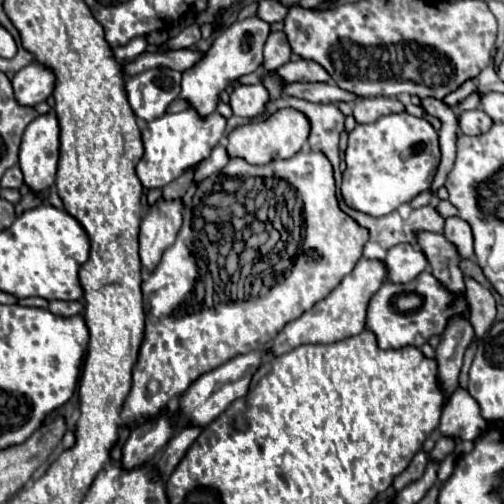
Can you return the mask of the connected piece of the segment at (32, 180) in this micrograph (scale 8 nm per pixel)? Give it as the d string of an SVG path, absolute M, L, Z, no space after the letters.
M55 113L39 115L23 133L19 167L33 191L45 191L55 183L59 163L59 121Z

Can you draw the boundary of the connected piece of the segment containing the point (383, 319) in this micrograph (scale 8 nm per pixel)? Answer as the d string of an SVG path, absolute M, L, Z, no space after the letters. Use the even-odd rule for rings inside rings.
M423 271L409 283L391 283L385 281L381 289L373 295L367 311L367 329L375 333L377 343L381 349L401 349L407 345L421 347L427 343L433 335L441 335L453 317L469 317L469 299L465 295L457 295L451 289L447 289L443 283L439 283L429 271ZM401 293L417 293L423 297L423 305L417 311L411 313L399 313L393 307L393 297Z

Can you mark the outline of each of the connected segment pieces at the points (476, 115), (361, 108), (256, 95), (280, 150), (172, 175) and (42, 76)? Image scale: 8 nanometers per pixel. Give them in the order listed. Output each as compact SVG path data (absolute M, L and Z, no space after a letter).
M463 111L459 115L459 129L463 135L481 135L481 133L487 133L493 125L493 119L485 113L485 111Z
M363 97L353 103L353 117L357 123L373 123L383 115L401 111L405 111L405 105L395 97Z
M257 83L257 85L235 85L233 93L229 95L229 105L235 115L239 117L249 117L255 119L263 113L265 103L269 101L267 89Z
M293 107L287 109L279 109L275 111L271 117L267 117L265 121L251 121L247 125L235 127L227 139L227 151L231 157L243 157L247 163L255 163L255 165L265 165L271 159L287 159L291 155L295 155L297 151L303 149L303 145L307 143L311 131L311 123L309 117Z
M185 109L181 113L165 113L159 119L147 123L141 131L145 155L137 165L137 177L147 189L163 189L173 179L177 179L185 169L199 165L201 159L209 157L209 151L219 143L225 133L227 119L213 111L209 115L199 115L195 109Z
M31 63L31 65L23 67L11 83L13 83L17 101L21 105L33 107L33 105L45 101L53 93L57 79L49 67L45 67L41 63Z

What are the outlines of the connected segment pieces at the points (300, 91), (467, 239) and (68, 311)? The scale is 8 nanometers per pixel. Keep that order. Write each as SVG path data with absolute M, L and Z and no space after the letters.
M285 83L281 91L313 103L339 103L357 99L355 95L349 95L349 91L343 91L333 83Z
M447 217L445 221L445 233L443 233L453 245L457 245L457 251L461 251L461 257L467 259L473 253L473 233L465 219L461 217Z
M49 301L49 311L61 317L71 317L83 311L83 305L79 301Z

